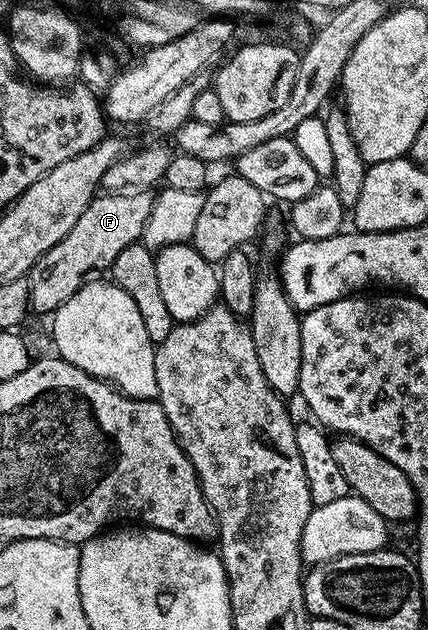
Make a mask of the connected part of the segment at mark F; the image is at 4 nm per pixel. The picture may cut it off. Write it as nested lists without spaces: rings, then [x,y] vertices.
[[[150,190],[96,196],[71,231],[44,253],[28,272],[31,309],[52,314],[78,291],[83,284],[83,275],[97,269],[108,270],[125,247],[136,244],[142,238],[154,198]]]

